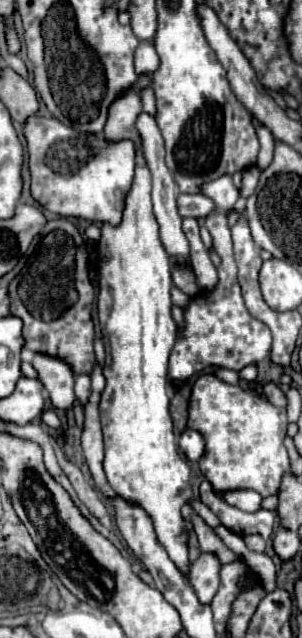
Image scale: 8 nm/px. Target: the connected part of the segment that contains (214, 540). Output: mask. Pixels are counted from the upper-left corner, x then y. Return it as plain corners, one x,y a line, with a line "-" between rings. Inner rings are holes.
184,503
184,507
182,507
182,517
184,517
184,521
190,521
190,523
192,523
194,531
196,531
196,535
198,535
200,551
202,551
202,553
212,553
212,555
216,555
216,557
220,559
220,563
232,563
232,561
238,559
236,553
230,551
230,549
220,541
220,537
212,531
212,527
208,527
208,525
202,521
202,517
192,509
190,503

